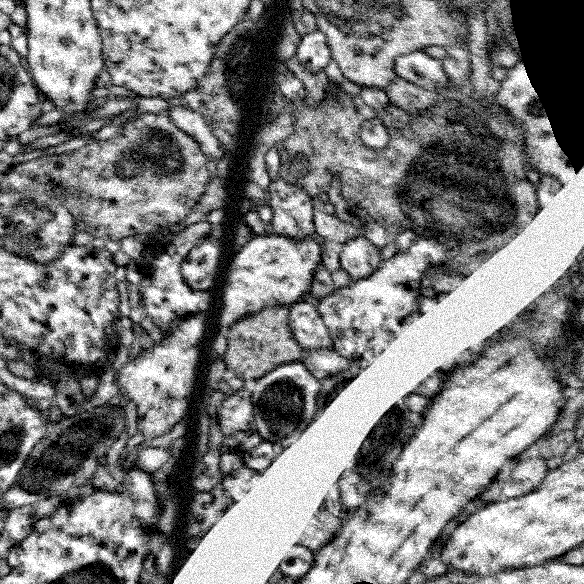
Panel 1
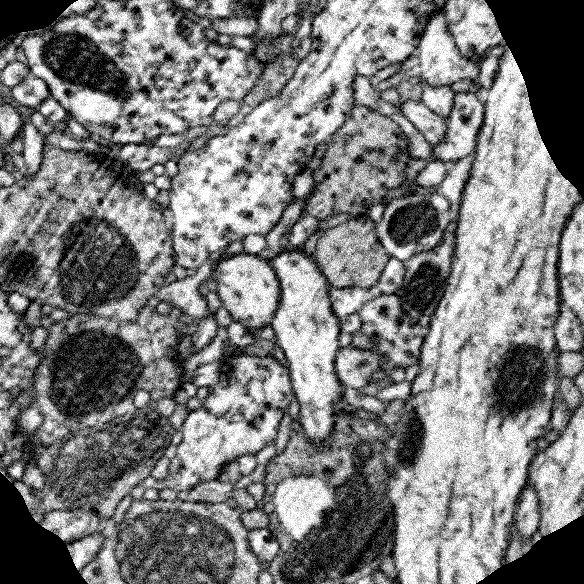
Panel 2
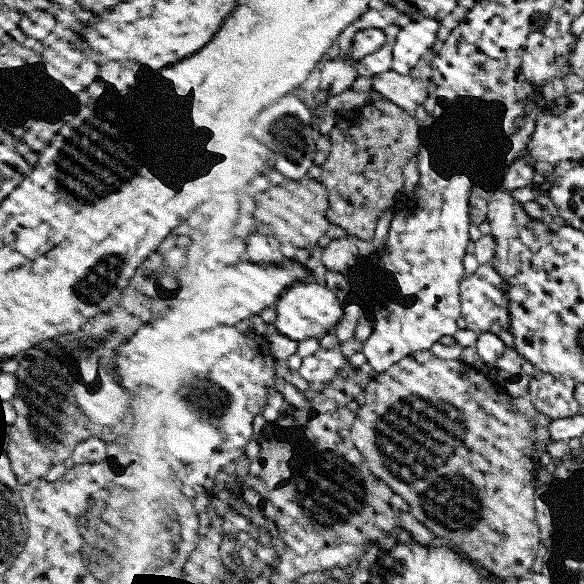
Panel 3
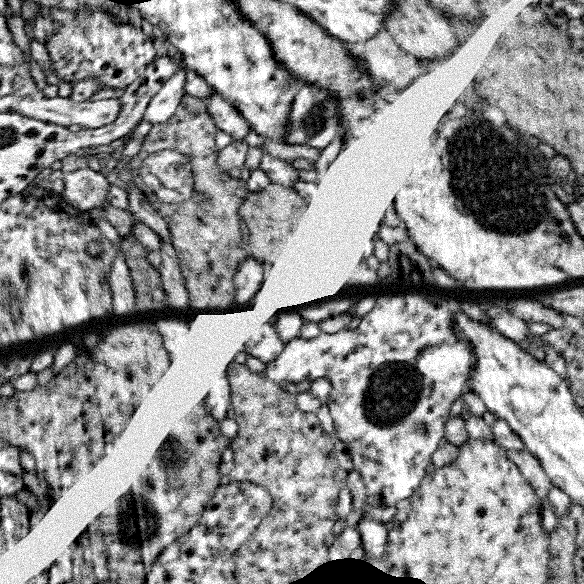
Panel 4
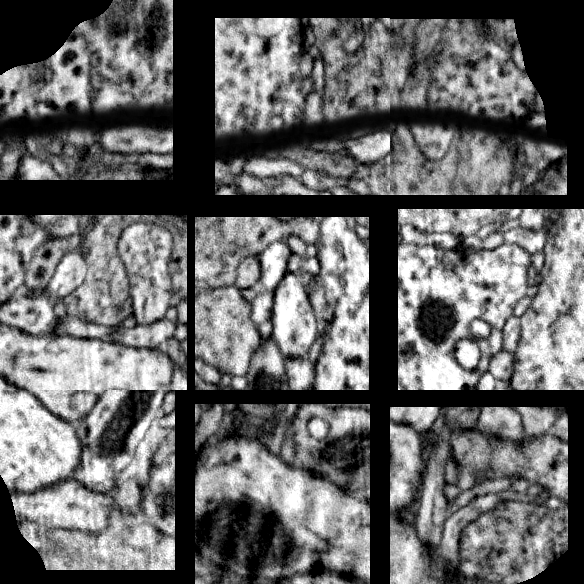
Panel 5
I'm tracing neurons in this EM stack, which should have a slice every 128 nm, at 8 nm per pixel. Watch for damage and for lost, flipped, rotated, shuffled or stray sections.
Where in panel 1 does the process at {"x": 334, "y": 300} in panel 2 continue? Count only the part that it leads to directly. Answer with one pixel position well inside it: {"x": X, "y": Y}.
{"x": 307, "y": 330}

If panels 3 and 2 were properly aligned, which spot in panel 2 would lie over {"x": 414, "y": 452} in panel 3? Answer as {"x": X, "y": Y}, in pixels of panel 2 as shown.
{"x": 84, "y": 275}

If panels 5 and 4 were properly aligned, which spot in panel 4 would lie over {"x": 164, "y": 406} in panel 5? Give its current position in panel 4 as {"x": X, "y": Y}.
{"x": 345, "y": 124}

